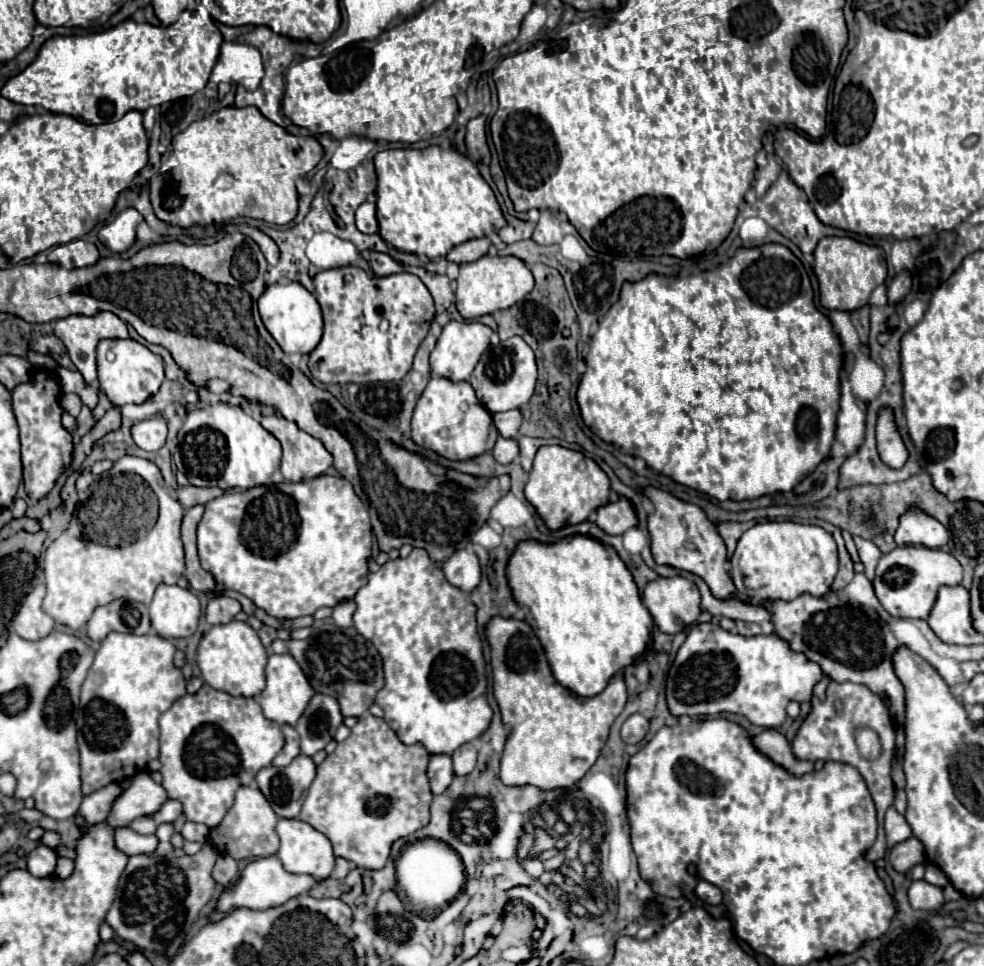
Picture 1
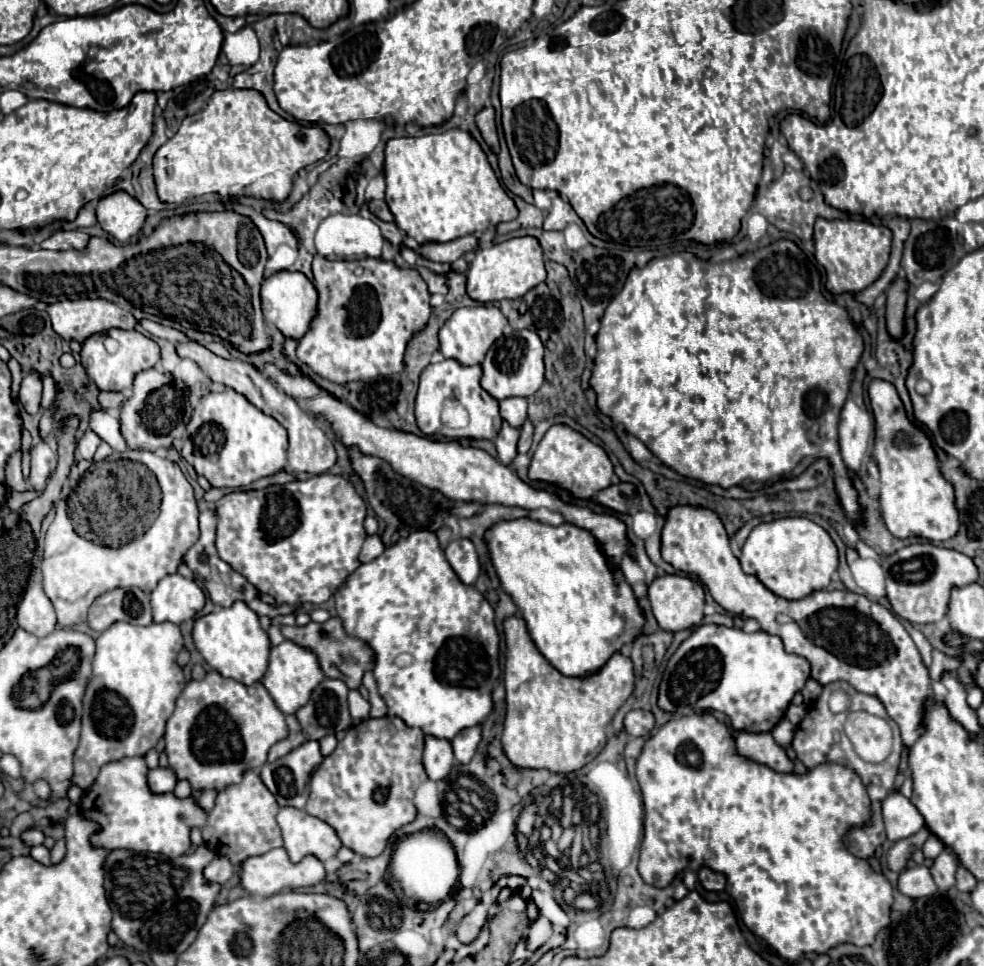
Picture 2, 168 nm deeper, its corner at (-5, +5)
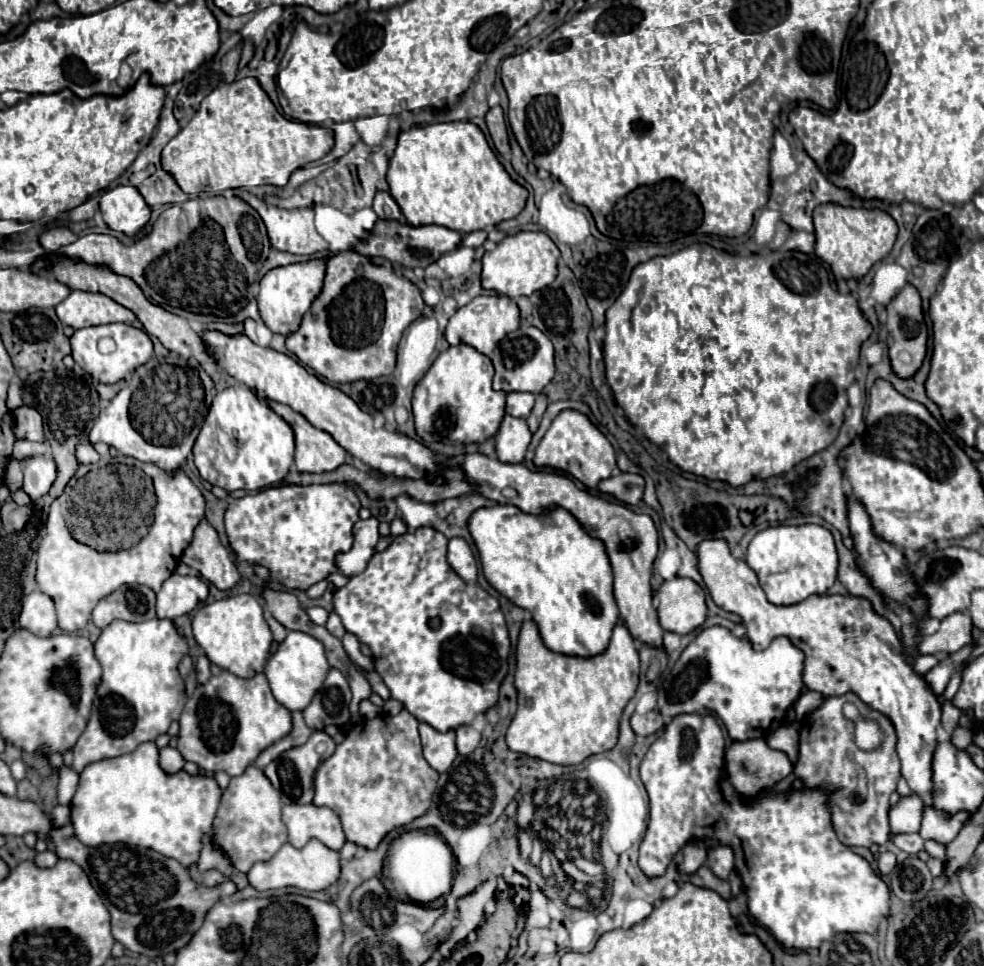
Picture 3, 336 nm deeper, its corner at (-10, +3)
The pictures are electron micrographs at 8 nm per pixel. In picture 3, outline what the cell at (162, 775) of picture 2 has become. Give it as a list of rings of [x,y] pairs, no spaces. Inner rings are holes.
[[[169,745],[161,749],[161,767],[163,767],[163,771],[177,773],[179,769],[183,769],[183,765],[185,765],[185,759],[183,759],[183,755],[179,755],[177,749],[173,749]]]

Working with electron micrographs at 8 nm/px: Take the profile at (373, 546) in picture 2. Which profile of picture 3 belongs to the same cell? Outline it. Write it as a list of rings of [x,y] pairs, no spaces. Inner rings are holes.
[[[375,517],[359,519],[359,521],[355,523],[351,549],[345,551],[345,553],[339,553],[339,555],[335,557],[335,567],[337,567],[343,575],[347,575],[347,577],[359,575],[359,573],[367,567],[371,555],[375,553],[375,545],[377,545],[377,541],[379,541],[377,525],[379,525],[379,521],[377,521]]]

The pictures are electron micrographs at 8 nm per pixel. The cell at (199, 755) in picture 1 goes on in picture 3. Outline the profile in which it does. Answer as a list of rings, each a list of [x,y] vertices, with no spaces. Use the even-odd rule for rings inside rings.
[[[221,671],[195,689],[181,713],[179,725],[177,749],[187,761],[197,763],[205,773],[225,771],[235,777],[253,765],[265,747],[291,731],[291,713],[271,695],[263,673],[241,679],[229,671]]]

